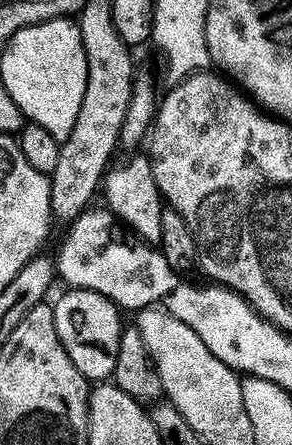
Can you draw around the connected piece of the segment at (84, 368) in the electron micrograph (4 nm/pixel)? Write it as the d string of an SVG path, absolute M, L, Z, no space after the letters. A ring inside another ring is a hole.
M70 287L58 300L52 301L55 314L55 334L59 334L59 342L63 342L63 350L67 350L67 358L75 362L79 374L83 374L90 382L105 382L112 377L115 370L115 358L119 358L119 338L123 327L122 309L113 301L96 293L95 290Z

